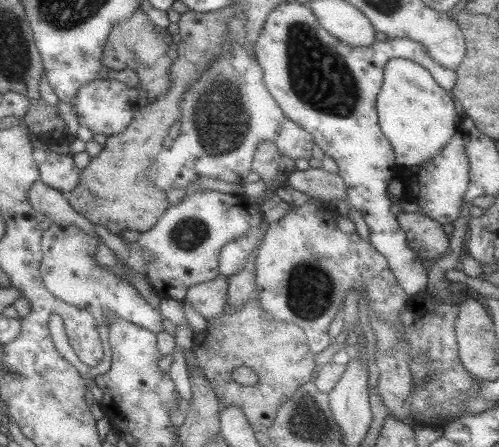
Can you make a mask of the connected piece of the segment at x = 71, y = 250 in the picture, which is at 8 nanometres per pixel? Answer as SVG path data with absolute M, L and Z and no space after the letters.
M55 222L50 223L48 229L42 231L40 248L42 251L42 259L39 264L38 271L41 275L43 286L56 298L65 302L65 304L73 305L81 310L87 310L95 322L97 322L97 332L101 338L101 346L103 346L103 356L99 364L88 367L82 364L75 354L71 345L68 343L65 334L62 318L57 314L52 314L48 320L48 331L50 332L53 346L55 350L65 358L71 366L77 369L77 372L84 378L94 378L99 374L103 374L109 370L111 364L110 344L109 344L109 320L105 318L107 311L113 311L117 317L129 321L134 325L143 327L157 334L163 330L161 316L157 309L153 309L142 297L137 293L133 285L116 274L113 274L109 268L101 266L93 252L98 246L99 240L95 237L89 237L81 232L75 226L57 226Z

